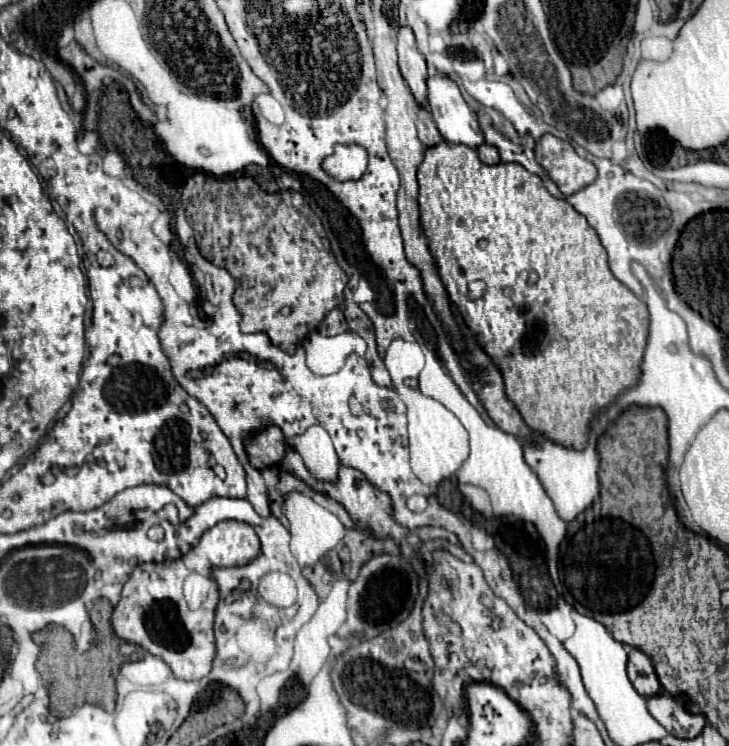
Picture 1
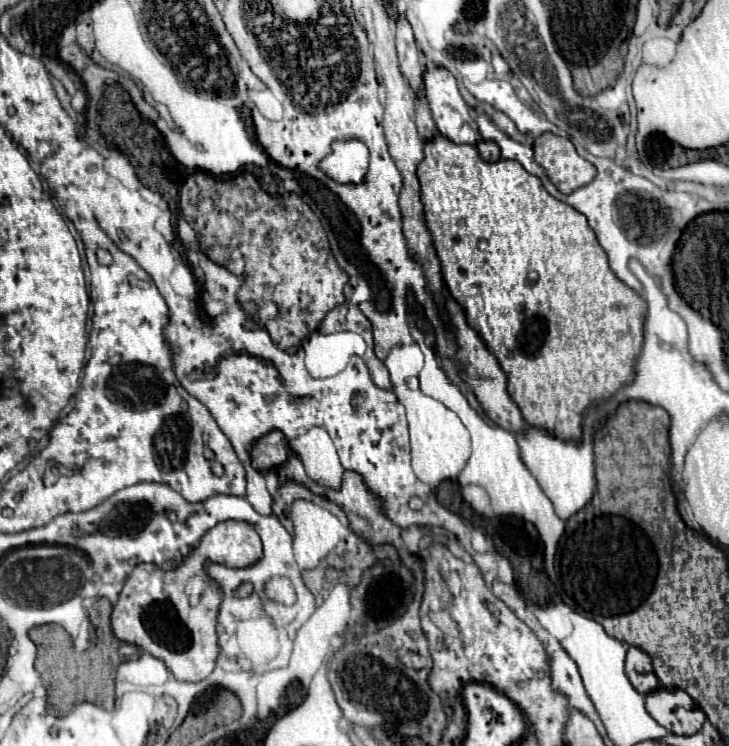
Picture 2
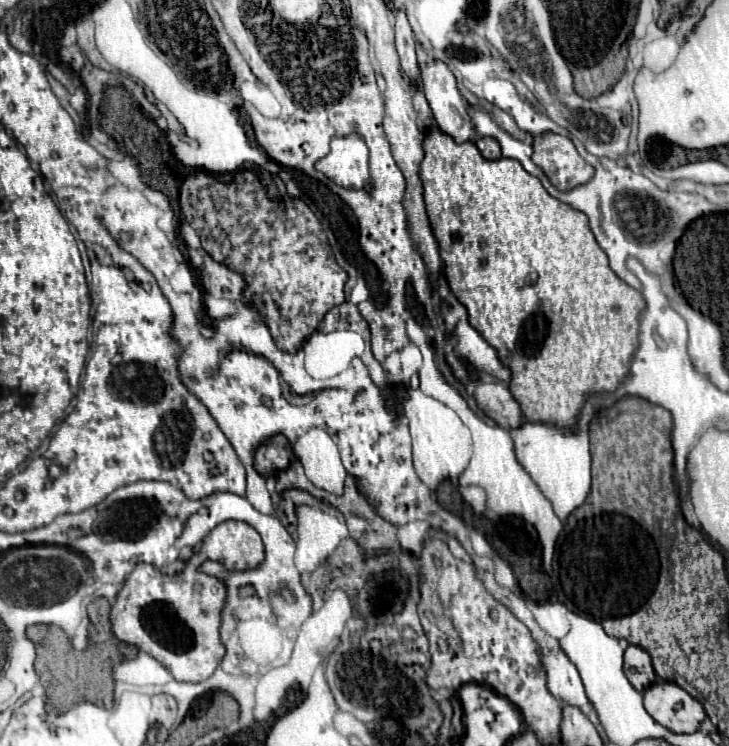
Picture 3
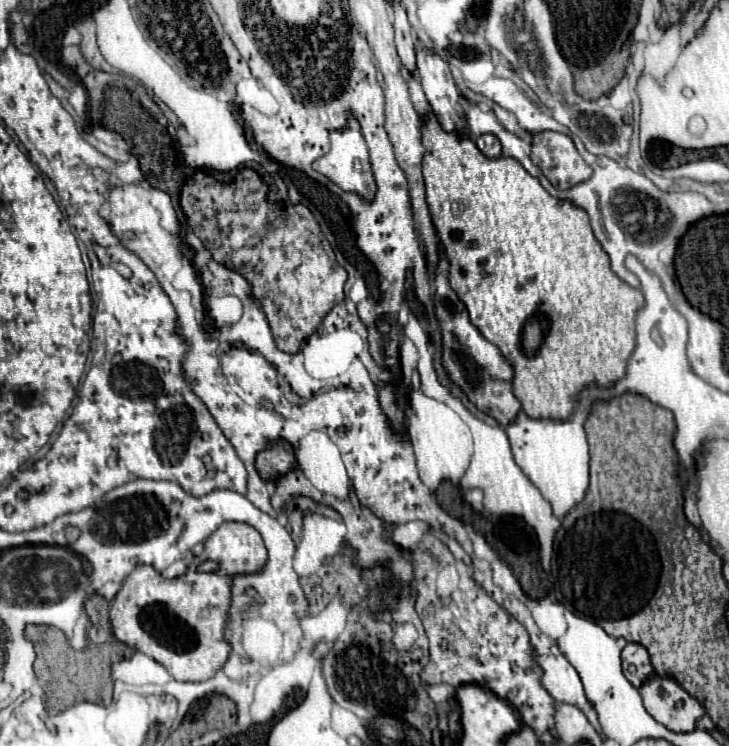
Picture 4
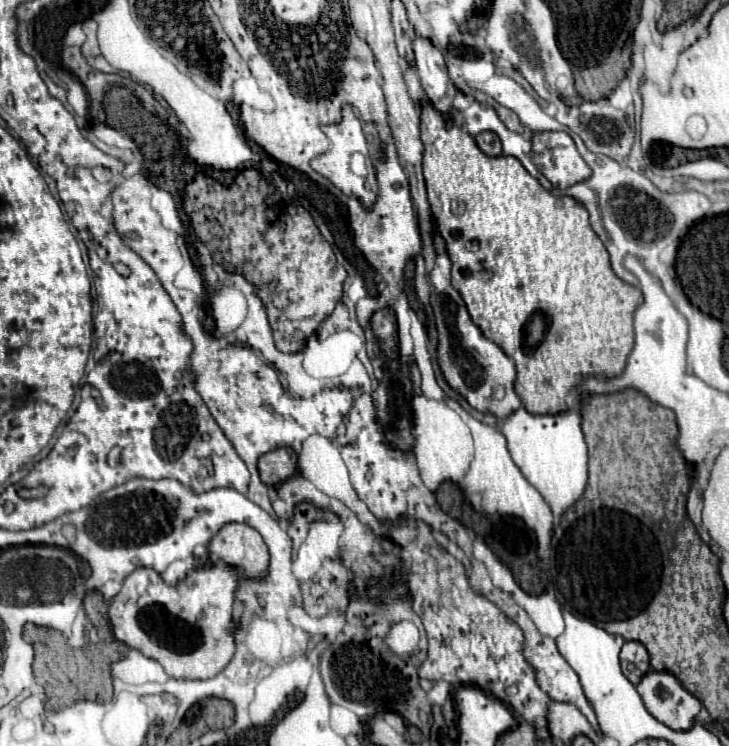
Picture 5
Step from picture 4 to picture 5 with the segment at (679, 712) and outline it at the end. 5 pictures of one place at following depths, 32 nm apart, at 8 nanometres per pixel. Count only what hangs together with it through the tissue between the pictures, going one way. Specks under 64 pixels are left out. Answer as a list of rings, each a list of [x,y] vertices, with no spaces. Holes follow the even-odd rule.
[[[656,670],[648,672],[640,680],[636,690],[646,704],[646,710],[656,720],[662,720],[662,724],[674,730],[690,728],[690,724],[694,724],[694,720],[702,710],[698,698],[694,698],[668,672],[656,672]]]

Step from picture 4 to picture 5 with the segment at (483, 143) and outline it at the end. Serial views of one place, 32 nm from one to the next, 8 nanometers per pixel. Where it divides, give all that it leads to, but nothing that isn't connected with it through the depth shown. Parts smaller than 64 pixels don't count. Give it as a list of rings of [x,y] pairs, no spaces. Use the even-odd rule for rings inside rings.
[[[482,132],[476,136],[478,148],[488,154],[488,156],[500,156],[502,154],[502,144],[494,132]]]

